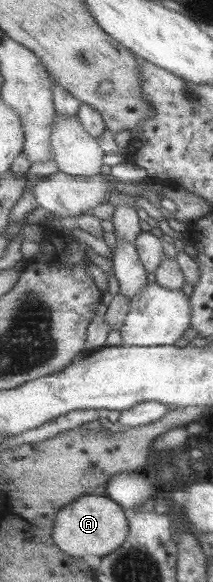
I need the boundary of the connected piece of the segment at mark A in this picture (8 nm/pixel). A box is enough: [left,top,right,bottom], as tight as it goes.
[55,491,131,561]

